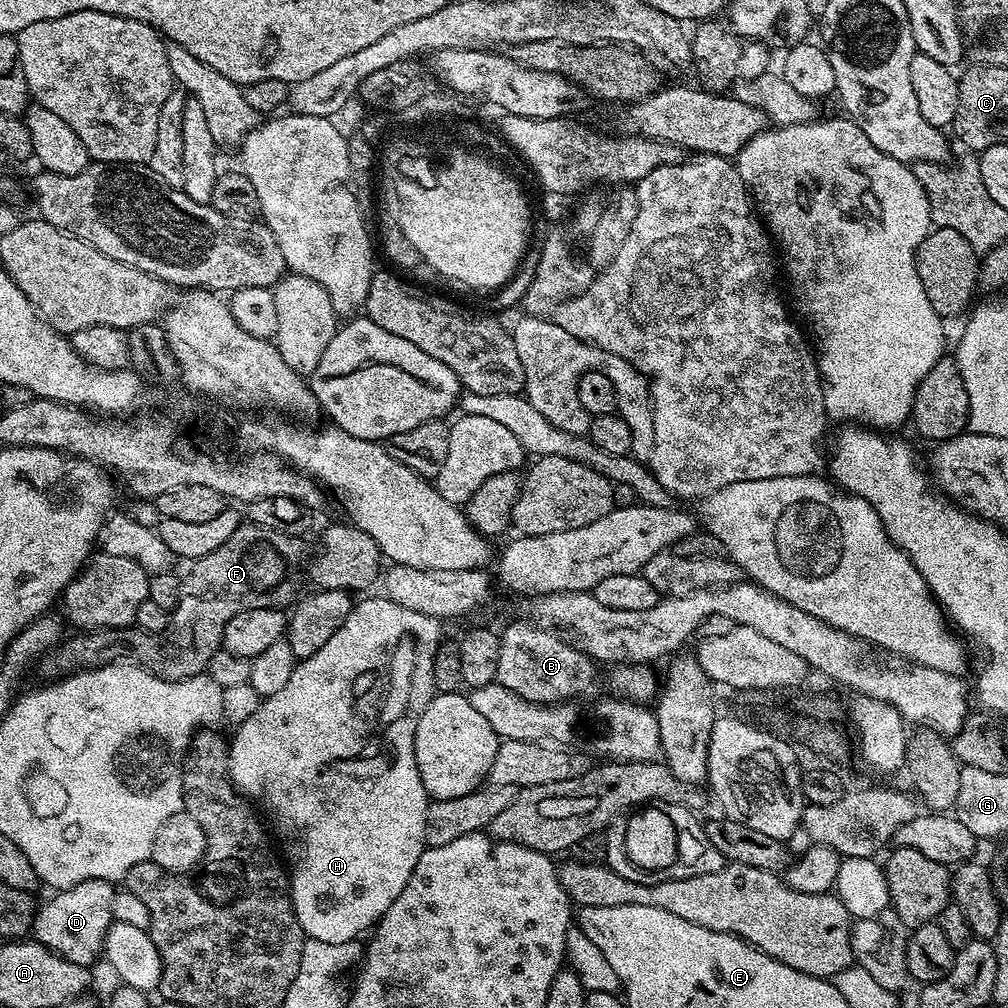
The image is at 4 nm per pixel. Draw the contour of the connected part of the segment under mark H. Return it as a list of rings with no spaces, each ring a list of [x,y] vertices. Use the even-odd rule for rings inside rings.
[[[387,598],[379,599],[380,600],[364,600],[361,604],[359,601],[359,603],[353,607],[351,614],[346,618],[346,622],[342,622],[342,626],[338,626],[338,630],[334,630],[334,634],[330,634],[330,642],[326,642],[326,646],[322,646],[322,650],[310,654],[310,658],[300,660],[295,670],[290,674],[290,682],[286,682],[286,686],[282,686],[282,690],[278,690],[278,694],[270,694],[259,701],[260,705],[241,722],[240,729],[237,730],[236,737],[232,740],[232,749],[228,752],[228,764],[226,760],[226,770],[230,775],[231,783],[235,785],[249,801],[255,802],[257,805],[259,805],[258,803],[264,804],[265,810],[276,819],[276,828],[280,831],[281,838],[288,840],[284,846],[282,845],[282,848],[286,853],[287,859],[292,859],[292,864],[290,862],[290,895],[292,897],[292,909],[296,915],[296,920],[300,924],[300,929],[304,931],[305,937],[307,937],[308,940],[326,942],[330,946],[351,944],[357,939],[355,936],[362,935],[364,931],[367,933],[369,930],[375,929],[376,925],[380,923],[381,918],[386,914],[386,910],[390,910],[394,898],[398,898],[398,894],[402,894],[406,882],[410,882],[410,874],[414,870],[414,866],[418,866],[418,858],[426,847],[424,835],[426,834],[426,810],[430,803],[430,797],[422,786],[422,778],[418,774],[416,755],[414,754],[414,734],[418,730],[418,717],[422,714],[422,710],[426,710],[426,706],[432,701],[433,695],[436,692],[436,683],[434,682],[434,658],[436,657],[437,646],[442,643],[442,636],[440,636],[441,621],[434,616],[418,614],[418,610],[406,610],[406,606],[398,606],[398,602],[394,602],[393,600]]]

